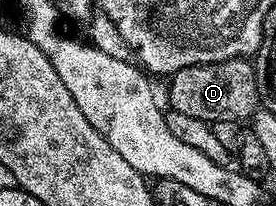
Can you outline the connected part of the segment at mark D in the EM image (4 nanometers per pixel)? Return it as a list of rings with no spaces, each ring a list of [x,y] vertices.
[[[250,58],[227,59],[224,63],[202,63],[199,67],[186,67],[176,75],[170,76],[171,88],[167,91],[170,110],[185,113],[188,117],[197,117],[212,124],[226,119],[250,120],[260,106],[259,90],[255,80],[255,64]]]

